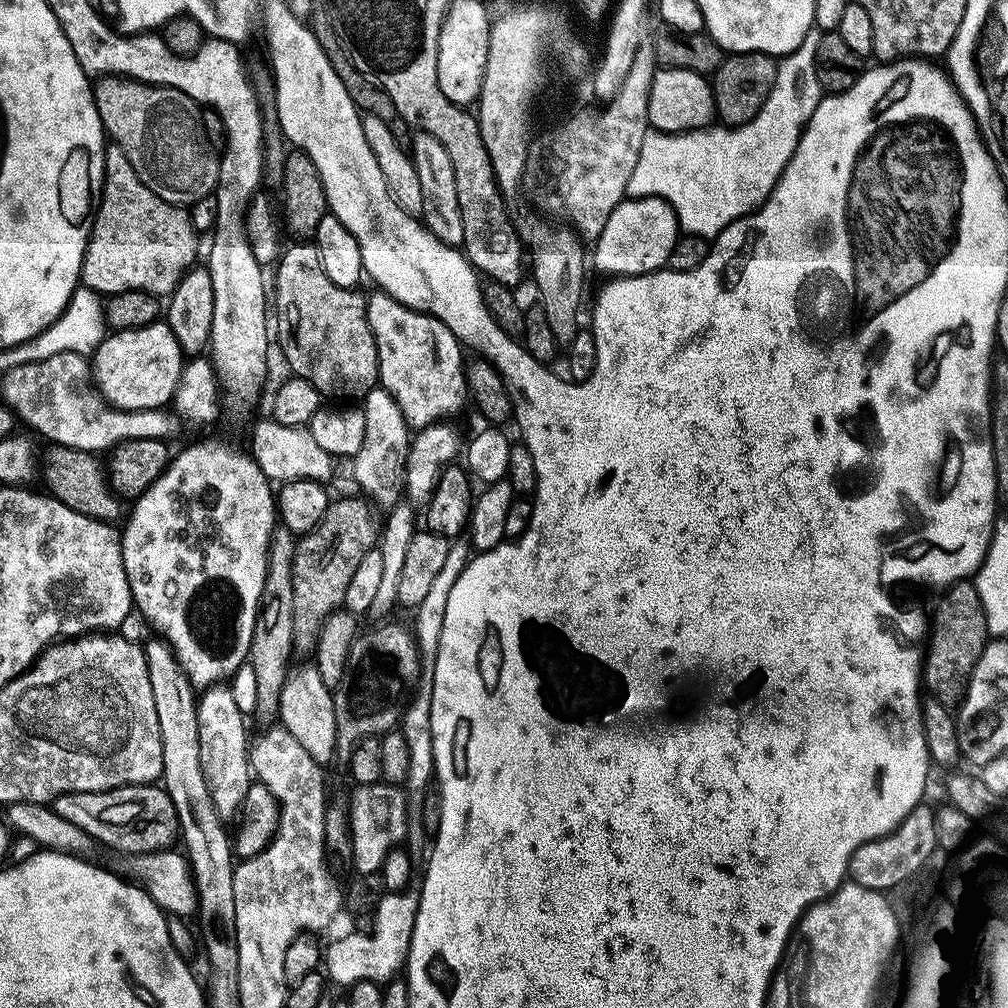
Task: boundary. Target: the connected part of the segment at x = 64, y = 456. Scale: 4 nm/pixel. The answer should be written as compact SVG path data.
M49 447L49 452L42 456L42 480L48 483L47 491L57 500L61 500L70 510L86 514L105 524L115 525L120 515L125 515L121 497L112 490L108 483L108 474L99 455L78 449Z

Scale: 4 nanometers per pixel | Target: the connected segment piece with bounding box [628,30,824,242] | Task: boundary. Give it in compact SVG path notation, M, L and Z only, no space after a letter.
M813 30L802 42L798 50L779 61L777 82L769 100L753 120L740 127L717 126L703 131L683 132L680 135L649 131L646 142L642 142L642 158L634 169L634 178L630 178L628 196L631 199L664 199L677 214L681 233L701 236L707 242L715 241L734 222L744 216L757 212L772 196L772 191L788 169L788 163L804 137L804 130L818 110L822 99L822 89L818 82L816 59L818 42L822 42L824 33Z

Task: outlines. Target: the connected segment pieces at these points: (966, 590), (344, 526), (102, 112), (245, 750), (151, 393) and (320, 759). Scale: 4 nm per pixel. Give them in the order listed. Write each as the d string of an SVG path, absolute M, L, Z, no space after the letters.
M961 582L943 593L936 617L930 620L930 639L926 644L926 659L922 665L922 680L935 699L947 706L961 703L966 681L978 666L985 648L990 643L988 619L982 606L982 598L975 583Z
M367 499L340 500L329 503L326 518L309 534L297 543L294 558L294 634L296 635L295 651L315 653L316 643L320 641L320 631L333 612L339 612L346 602L346 590L350 590L350 581L358 574L358 566L366 554L377 547L381 539L381 525L376 525L378 512Z
M109 76L101 79L94 88L96 94L96 105L98 106L98 114L104 123L104 131L107 139L111 141L115 147L122 150L122 154L126 154L126 158L134 166L134 170L142 178L142 182L147 184L150 190L154 190L154 194L158 194L158 198L162 198L171 204L181 206L193 206L192 204L200 204L204 199L211 197L215 193L217 186L220 185L220 161L218 148L208 141L208 132L204 129L204 116L201 105L195 104L191 98L184 92L178 91L177 88L156 88L152 84L139 84L136 80L126 80L118 76Z
M228 686L209 688L199 697L200 741L202 742L202 770L214 798L214 806L226 822L237 819L247 792L254 785L250 771L250 736L244 712Z
M157 322L142 330L109 335L94 357L94 384L114 408L124 412L158 411L175 401L185 367L186 357L178 338L167 323Z
M315 666L293 671L284 683L280 698L279 723L298 742L302 742L310 758L321 766L328 766L332 759L337 759L336 751L336 701L333 689L322 682L322 674Z

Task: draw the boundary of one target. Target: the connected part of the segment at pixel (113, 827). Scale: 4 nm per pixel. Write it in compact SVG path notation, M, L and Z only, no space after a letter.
M135 784L133 788L119 788L102 794L66 794L53 800L50 808L59 818L65 819L71 825L85 831L97 845L105 844L116 852L121 852L124 858L138 855L148 855L151 852L162 852L173 847L175 840L181 835L180 819L176 813L174 802L160 786L145 786Z

